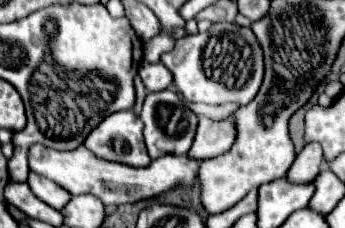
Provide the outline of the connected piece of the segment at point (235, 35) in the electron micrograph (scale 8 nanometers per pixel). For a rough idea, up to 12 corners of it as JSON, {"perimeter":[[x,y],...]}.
{"perimeter":[[216,22],[162,54],[186,102],[246,106],[264,76],[250,28]]}

